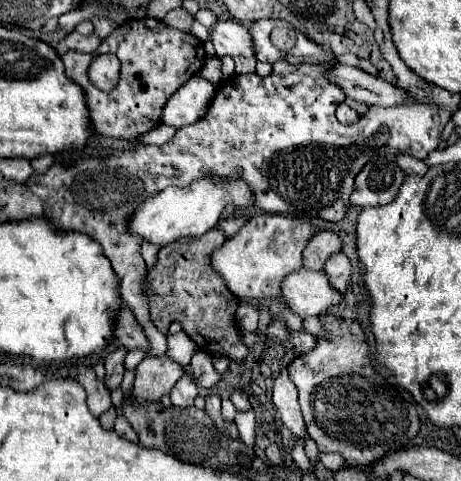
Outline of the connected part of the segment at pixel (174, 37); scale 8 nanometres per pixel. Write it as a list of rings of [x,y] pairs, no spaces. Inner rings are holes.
[[[141,18],[123,22],[119,28],[115,28],[101,42],[97,52],[93,54],[67,52],[65,56],[61,56],[61,60],[65,64],[65,74],[85,92],[91,124],[103,136],[131,138],[131,136],[141,136],[151,128],[155,128],[155,124],[159,124],[163,106],[169,100],[169,96],[201,70],[201,66],[205,64],[205,56],[207,54],[203,42],[199,42],[189,32],[175,30],[155,18]],[[107,52],[113,52],[121,62],[119,82],[111,92],[97,90],[87,78],[87,68],[91,60],[97,54],[107,54]]]

